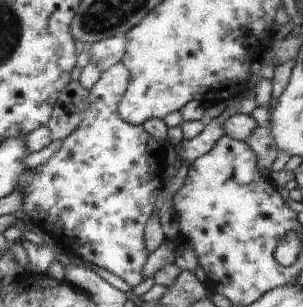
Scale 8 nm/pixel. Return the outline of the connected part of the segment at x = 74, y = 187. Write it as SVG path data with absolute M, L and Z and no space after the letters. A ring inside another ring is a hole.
M119 61L115 66L111 66L111 68L104 70L101 73L101 78L97 80L95 86L93 86L89 92L90 102L86 110L86 116L83 116L81 124L78 124L77 128L63 140L62 145L59 146L59 150L54 152L44 164L40 164L33 170L25 170L23 174L19 176L18 185L23 188L23 196L25 196L21 210L29 216L31 222L33 222L35 226L39 226L43 232L51 235L59 248L66 248L72 254L79 256L83 261L87 260L89 264L95 264L100 268L105 268L111 272L111 274L115 274L115 276L121 278L125 289L133 289L144 281L141 272L143 266L145 266L145 262L147 262L147 257L150 254L150 252L147 251L147 248L145 248L145 226L147 226L151 214L155 214L155 202L157 202L157 198L159 198L159 194L161 194L161 190L164 188L166 169L171 161L171 151L167 145L157 142L155 138L151 138L151 136L145 132L143 125L134 125L125 122L119 114L117 114L118 103L127 89L129 78L131 78L131 74L122 61Z

